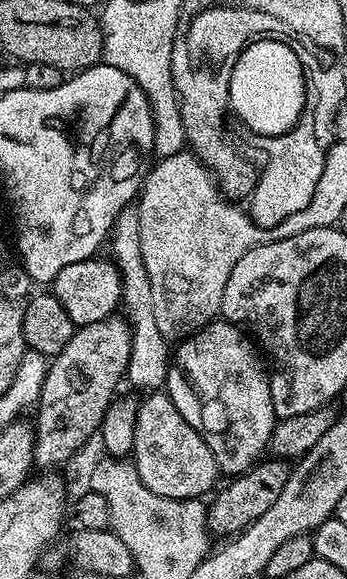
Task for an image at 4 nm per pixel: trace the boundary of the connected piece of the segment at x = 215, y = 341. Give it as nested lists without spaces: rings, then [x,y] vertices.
[[[216,318],[199,332],[187,337],[176,348],[179,349],[176,352],[174,349],[165,385],[166,394],[173,406],[177,406],[181,418],[185,418],[185,422],[189,422],[189,426],[193,426],[193,430],[201,434],[209,450],[213,450],[213,458],[219,464],[220,473],[234,478],[240,472],[254,468],[268,451],[267,443],[277,419],[271,377],[256,341],[240,325]]]

